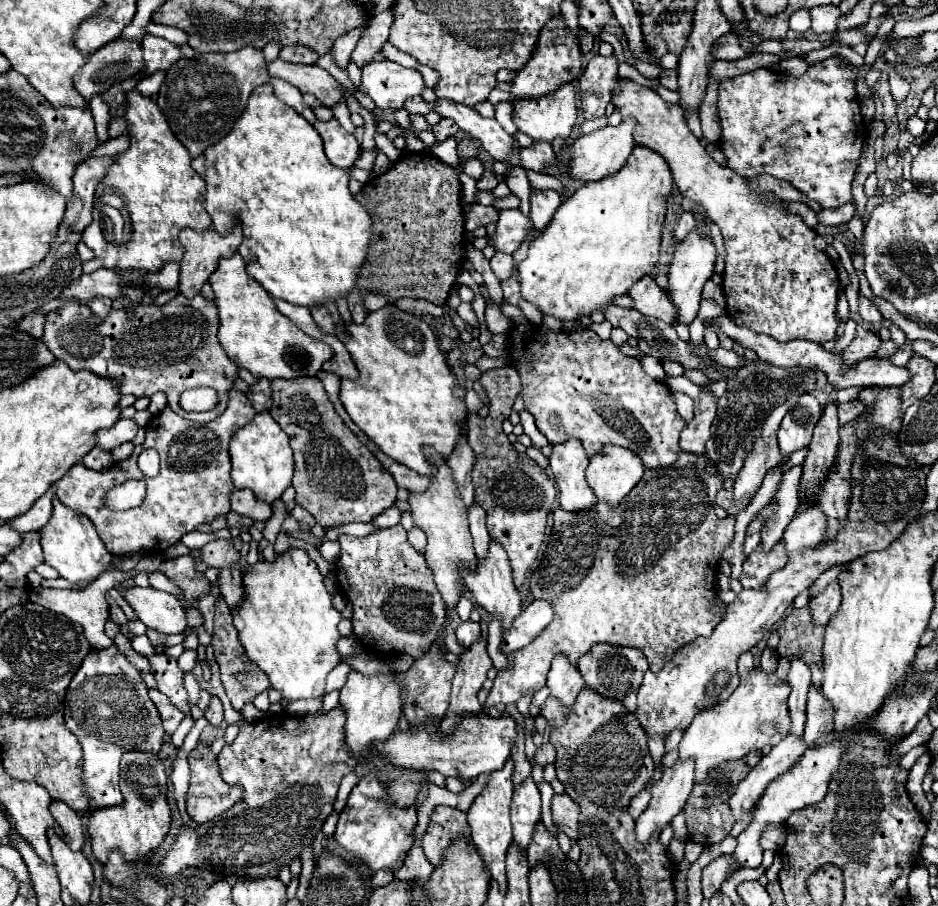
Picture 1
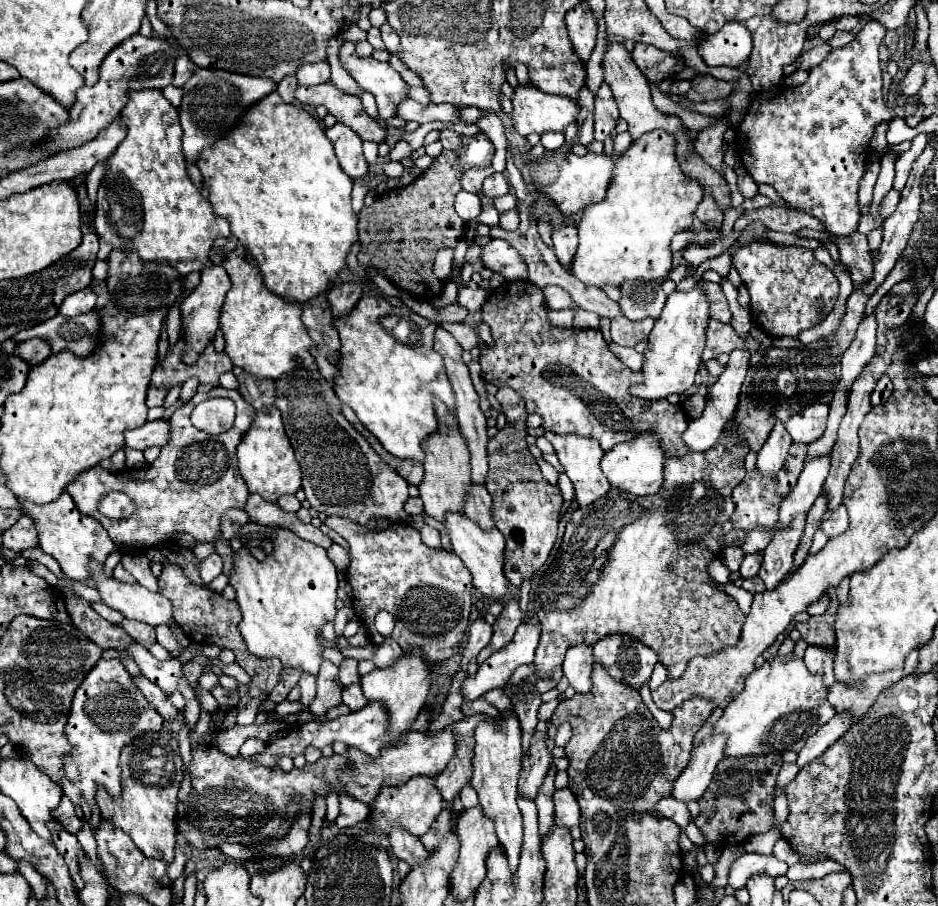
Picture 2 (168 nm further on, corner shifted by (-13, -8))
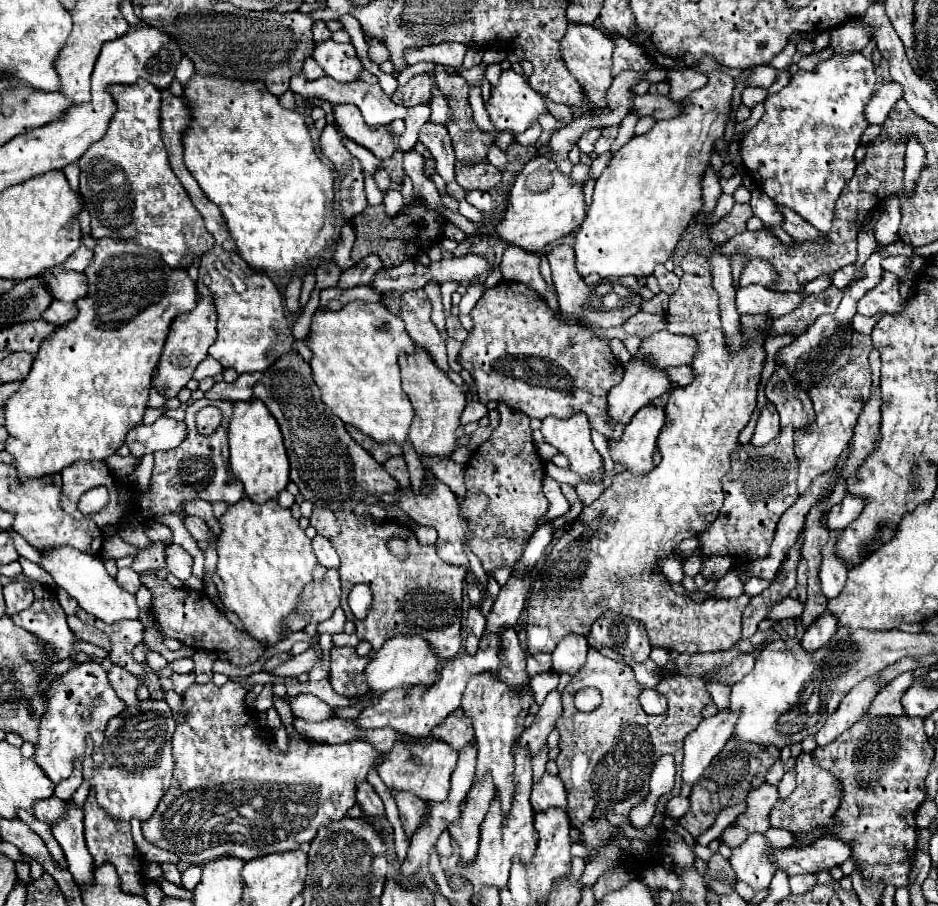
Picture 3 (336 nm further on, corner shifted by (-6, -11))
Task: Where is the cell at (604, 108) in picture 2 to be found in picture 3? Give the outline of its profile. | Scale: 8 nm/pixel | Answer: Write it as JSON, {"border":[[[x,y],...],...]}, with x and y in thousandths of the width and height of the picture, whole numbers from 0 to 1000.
{"border":[[[633,141],[633,146],[625,146],[625,150],[620,150],[620,155],[616,155],[616,163],[620,170],[631,170],[633,168],[633,157],[640,150],[640,141]]]}

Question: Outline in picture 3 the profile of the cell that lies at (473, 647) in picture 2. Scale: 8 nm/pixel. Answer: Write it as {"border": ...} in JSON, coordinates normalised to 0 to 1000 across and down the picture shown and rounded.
{"border":[[[501,669],[501,673],[499,673],[499,687],[497,687],[499,698],[503,698],[505,702],[512,704],[516,700],[516,689],[518,689],[518,682],[514,680],[512,671],[510,669]]]}

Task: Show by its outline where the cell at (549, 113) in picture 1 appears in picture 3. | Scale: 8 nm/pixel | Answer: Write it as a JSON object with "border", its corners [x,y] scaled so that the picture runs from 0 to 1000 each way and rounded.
{"border":[[[535,77],[531,93],[522,99],[518,121],[531,146],[546,143],[550,150],[582,124],[582,115],[580,106],[567,99],[559,84],[548,77]]]}

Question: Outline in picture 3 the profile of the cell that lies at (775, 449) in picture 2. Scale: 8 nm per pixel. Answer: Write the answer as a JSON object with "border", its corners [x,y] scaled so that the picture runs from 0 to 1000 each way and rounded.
{"border":[[[819,444],[808,457],[808,466],[806,466],[806,475],[804,475],[804,481],[802,481],[802,490],[804,492],[819,490],[821,486],[825,486],[825,481],[829,481],[829,475],[832,475],[829,455],[827,455],[825,446]]]}

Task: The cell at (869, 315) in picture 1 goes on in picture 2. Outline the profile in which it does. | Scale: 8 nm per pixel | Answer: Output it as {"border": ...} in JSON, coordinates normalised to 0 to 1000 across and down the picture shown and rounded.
{"border":[[[909,257],[903,262],[890,262],[890,268],[897,279],[897,292],[905,297],[912,319],[924,315],[931,306],[931,284],[924,270],[924,262],[918,257]]]}

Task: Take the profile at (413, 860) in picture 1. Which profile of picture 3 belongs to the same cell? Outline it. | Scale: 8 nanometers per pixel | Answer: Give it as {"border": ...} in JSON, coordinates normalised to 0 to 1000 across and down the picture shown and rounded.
{"border":[[[384,861],[382,863],[382,870],[380,870],[380,883],[384,887],[384,892],[394,898],[394,901],[409,901],[409,887],[405,883],[405,879],[401,876],[401,872],[397,870],[397,865],[392,865],[390,861]]]}

